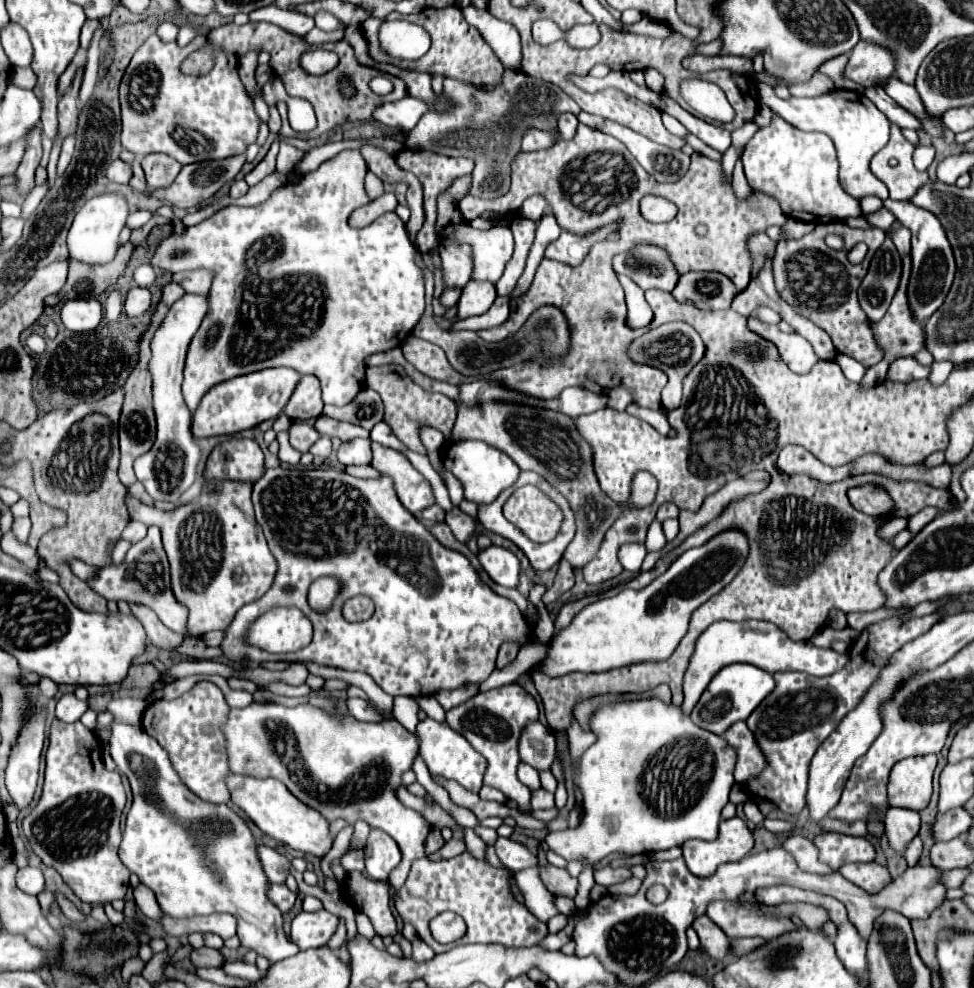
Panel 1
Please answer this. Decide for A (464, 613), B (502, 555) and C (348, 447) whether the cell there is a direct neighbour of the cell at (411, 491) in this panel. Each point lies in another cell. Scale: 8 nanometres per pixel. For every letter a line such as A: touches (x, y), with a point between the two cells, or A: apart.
A: touches (398, 497)
B: apart
C: touches (371, 453)

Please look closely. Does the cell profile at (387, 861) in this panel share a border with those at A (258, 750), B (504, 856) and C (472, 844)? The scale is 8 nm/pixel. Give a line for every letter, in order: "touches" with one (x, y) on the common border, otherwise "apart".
A: touches (395, 843)
B: apart
C: apart

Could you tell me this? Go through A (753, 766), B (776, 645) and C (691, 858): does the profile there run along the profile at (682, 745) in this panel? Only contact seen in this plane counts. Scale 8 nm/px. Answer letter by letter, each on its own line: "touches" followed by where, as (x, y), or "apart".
A: touches (735, 756)
B: touches (683, 710)
C: touches (705, 840)

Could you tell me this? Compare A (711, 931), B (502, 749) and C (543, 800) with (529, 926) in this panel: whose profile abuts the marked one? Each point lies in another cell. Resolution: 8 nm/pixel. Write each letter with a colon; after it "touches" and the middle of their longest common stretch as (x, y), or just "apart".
A: apart
B: apart
C: apart

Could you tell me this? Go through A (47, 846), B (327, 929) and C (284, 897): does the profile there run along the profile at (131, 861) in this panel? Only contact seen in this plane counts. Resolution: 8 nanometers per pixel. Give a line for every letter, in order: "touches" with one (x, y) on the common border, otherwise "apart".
A: touches (119, 856)
B: touches (294, 943)
C: touches (271, 900)

